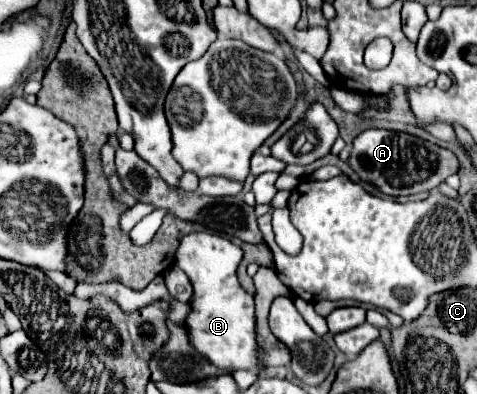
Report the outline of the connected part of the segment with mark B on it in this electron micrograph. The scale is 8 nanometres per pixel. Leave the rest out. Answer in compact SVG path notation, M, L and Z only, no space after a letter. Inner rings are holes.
M195 232L181 238L175 252L177 266L187 274L193 296L189 300L189 314L183 320L191 346L205 356L215 368L235 374L239 370L253 372L257 378L265 370L265 350L257 340L257 320L253 296L243 290L237 280L237 266L243 258L243 250L223 236L209 232Z

